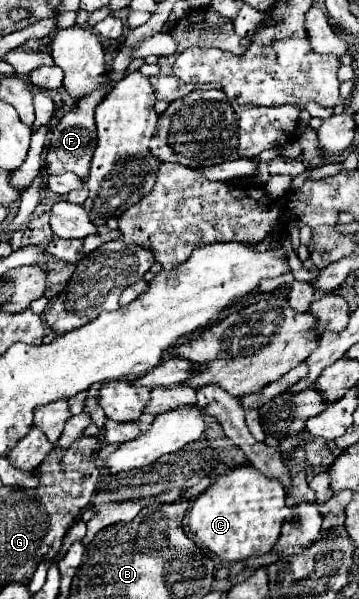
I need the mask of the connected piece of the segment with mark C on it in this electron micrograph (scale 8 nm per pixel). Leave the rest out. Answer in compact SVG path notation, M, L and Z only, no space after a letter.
M253 465L231 467L195 499L189 509L189 531L223 561L243 561L273 549L283 521L293 517L293 507L285 503L285 489L279 479L265 477Z

